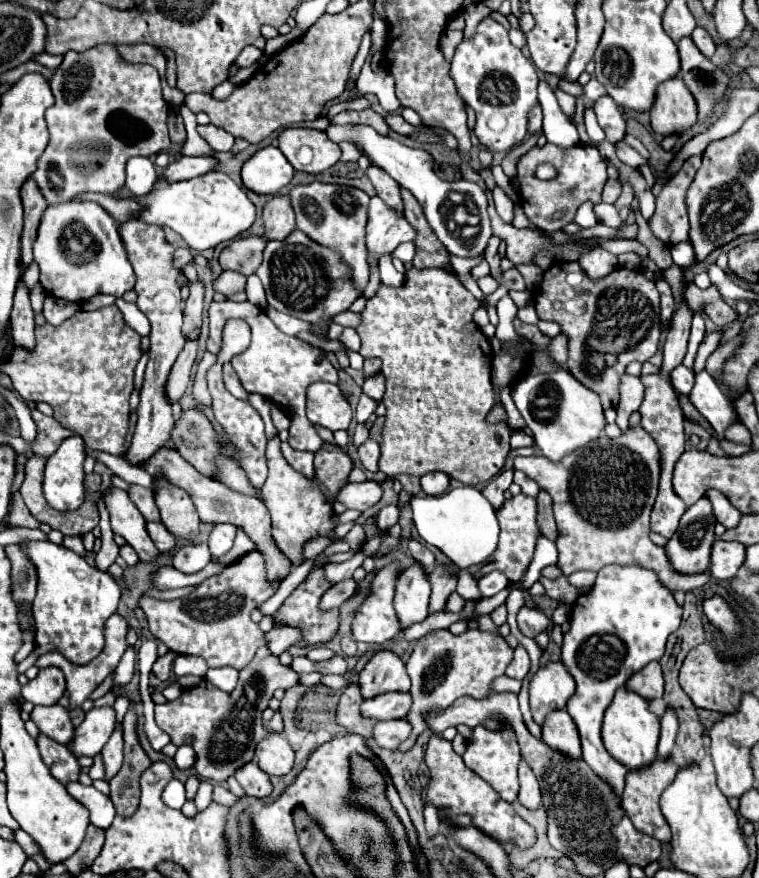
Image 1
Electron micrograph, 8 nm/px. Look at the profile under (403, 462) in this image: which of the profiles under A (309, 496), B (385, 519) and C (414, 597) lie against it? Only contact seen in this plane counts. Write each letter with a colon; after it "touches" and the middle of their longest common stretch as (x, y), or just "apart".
A: apart
B: apart
C: apart

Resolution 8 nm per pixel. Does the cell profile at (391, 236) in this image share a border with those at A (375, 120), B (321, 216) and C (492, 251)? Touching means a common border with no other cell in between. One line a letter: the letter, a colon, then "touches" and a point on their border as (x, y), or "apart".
A: apart
B: touches (365, 229)
C: apart

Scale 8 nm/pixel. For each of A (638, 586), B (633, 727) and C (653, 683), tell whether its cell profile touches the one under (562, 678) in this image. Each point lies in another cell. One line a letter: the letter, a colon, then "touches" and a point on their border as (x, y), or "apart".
A: touches (572, 678)
B: apart
C: apart

